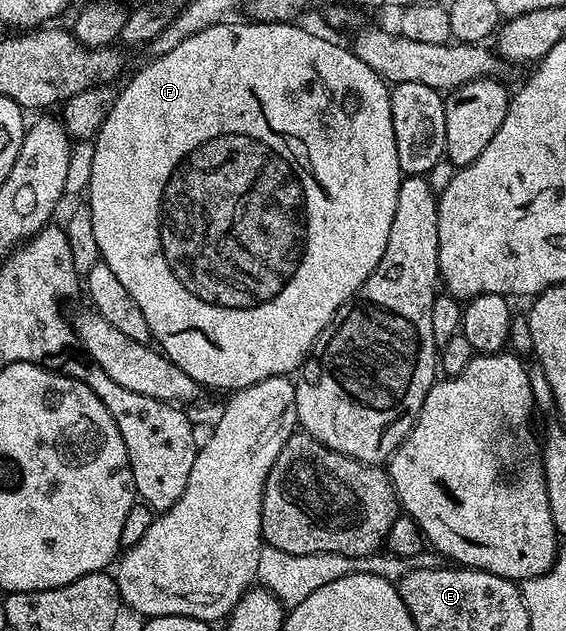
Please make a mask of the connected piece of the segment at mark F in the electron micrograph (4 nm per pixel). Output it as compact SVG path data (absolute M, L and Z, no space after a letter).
M224 20L189 36L189 40L181 40L173 52L165 52L165 56L160 58L151 58L148 66L143 66L127 82L124 90L120 89L115 96L113 108L105 116L98 134L95 135L93 143L95 151L93 152L93 168L91 185L89 187L89 205L91 215L93 216L93 232L97 235L97 248L99 257L105 263L109 264L113 276L121 280L125 292L133 296L133 304L141 308L141 313L145 315L145 324L149 324L154 345L158 347L162 354L181 372L193 376L193 380L199 383L200 387L207 388L212 386L215 390L227 390L234 392L242 390L244 386L252 386L266 378L277 378L280 376L291 376L298 371L299 367L307 361L312 346L322 330L335 321L335 314L344 304L349 301L353 295L369 280L373 268L381 264L381 256L385 256L385 244L389 240L389 228L393 228L393 212L397 212L397 192L405 177L402 170L399 169L397 160L397 140L393 136L393 116L391 115L391 90L388 83L380 78L369 64L357 60L357 56L346 45L338 46L335 42L330 42L327 38L322 38L319 34L310 34L307 30L302 30L299 24L291 22L283 23L257 23L254 20L248 22L231 22L235 20Z

